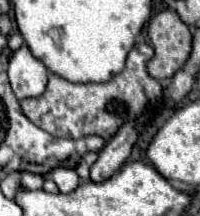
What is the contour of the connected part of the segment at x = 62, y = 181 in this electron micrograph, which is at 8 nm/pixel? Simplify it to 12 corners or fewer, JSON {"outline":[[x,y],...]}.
{"outline":[[55,167],[45,177],[55,181],[61,193],[79,185],[73,169]]}

